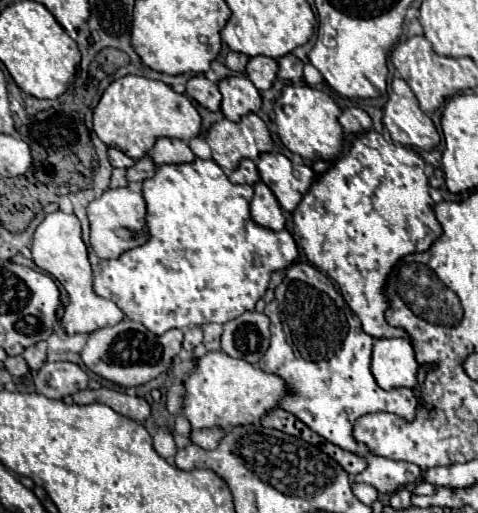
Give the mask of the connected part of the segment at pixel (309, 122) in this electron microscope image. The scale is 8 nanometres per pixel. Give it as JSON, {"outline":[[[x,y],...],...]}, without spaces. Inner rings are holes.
{"outline":[[[284,86],[280,98],[274,104],[276,114],[276,126],[278,136],[282,144],[302,158],[316,162],[316,160],[328,160],[332,162],[336,156],[340,156],[342,150],[342,126],[338,122],[340,108],[334,104],[334,100],[310,86]]]}

